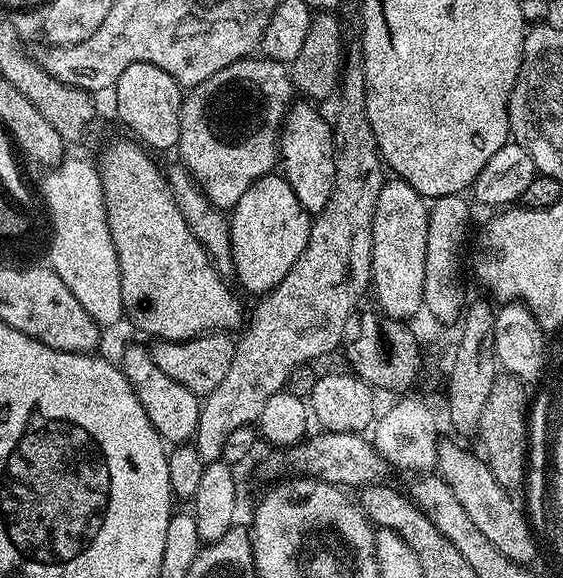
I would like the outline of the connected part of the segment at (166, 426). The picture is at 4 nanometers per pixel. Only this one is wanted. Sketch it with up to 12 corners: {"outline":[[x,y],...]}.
{"outline":[[129,346],[119,365],[169,444],[197,433],[201,402]]}

